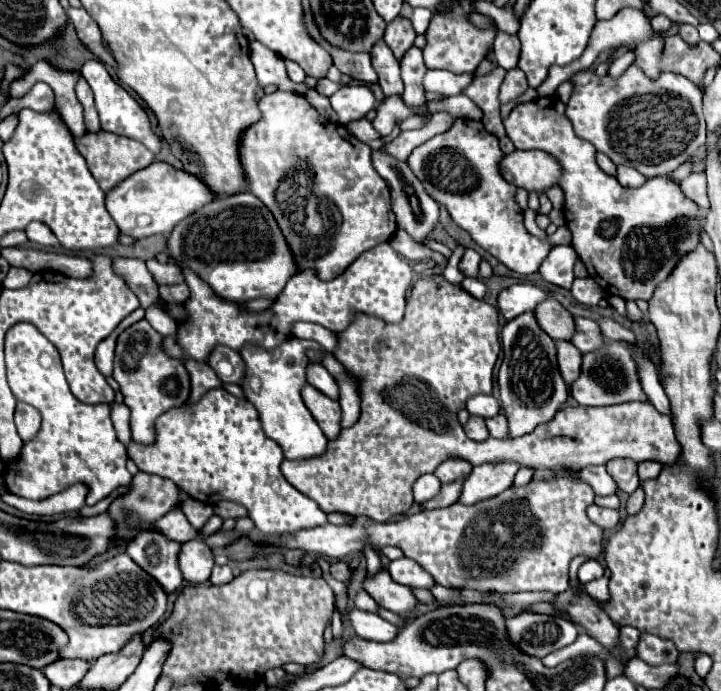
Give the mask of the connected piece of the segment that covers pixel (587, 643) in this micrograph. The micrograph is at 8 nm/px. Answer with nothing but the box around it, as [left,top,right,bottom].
[542,633,608,667]

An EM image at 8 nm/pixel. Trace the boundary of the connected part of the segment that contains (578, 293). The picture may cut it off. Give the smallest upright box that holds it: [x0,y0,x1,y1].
[572,277,604,307]

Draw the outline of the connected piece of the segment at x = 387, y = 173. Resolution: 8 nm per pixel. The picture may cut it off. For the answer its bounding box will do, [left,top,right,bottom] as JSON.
[372,151,440,241]

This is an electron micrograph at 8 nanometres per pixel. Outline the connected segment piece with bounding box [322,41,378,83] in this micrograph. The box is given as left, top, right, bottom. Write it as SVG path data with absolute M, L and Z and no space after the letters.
M322 41L322 47L330 53L334 67L338 67L340 73L350 75L352 79L366 81L366 83L376 83L376 73L370 65L370 55L364 53L344 53L342 49L332 49L328 43Z

